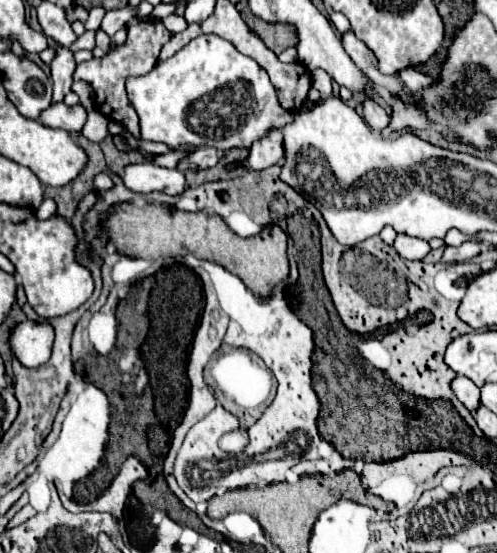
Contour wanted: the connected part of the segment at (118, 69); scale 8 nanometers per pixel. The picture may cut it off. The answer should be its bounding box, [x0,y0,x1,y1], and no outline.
[73,22,171,140]

